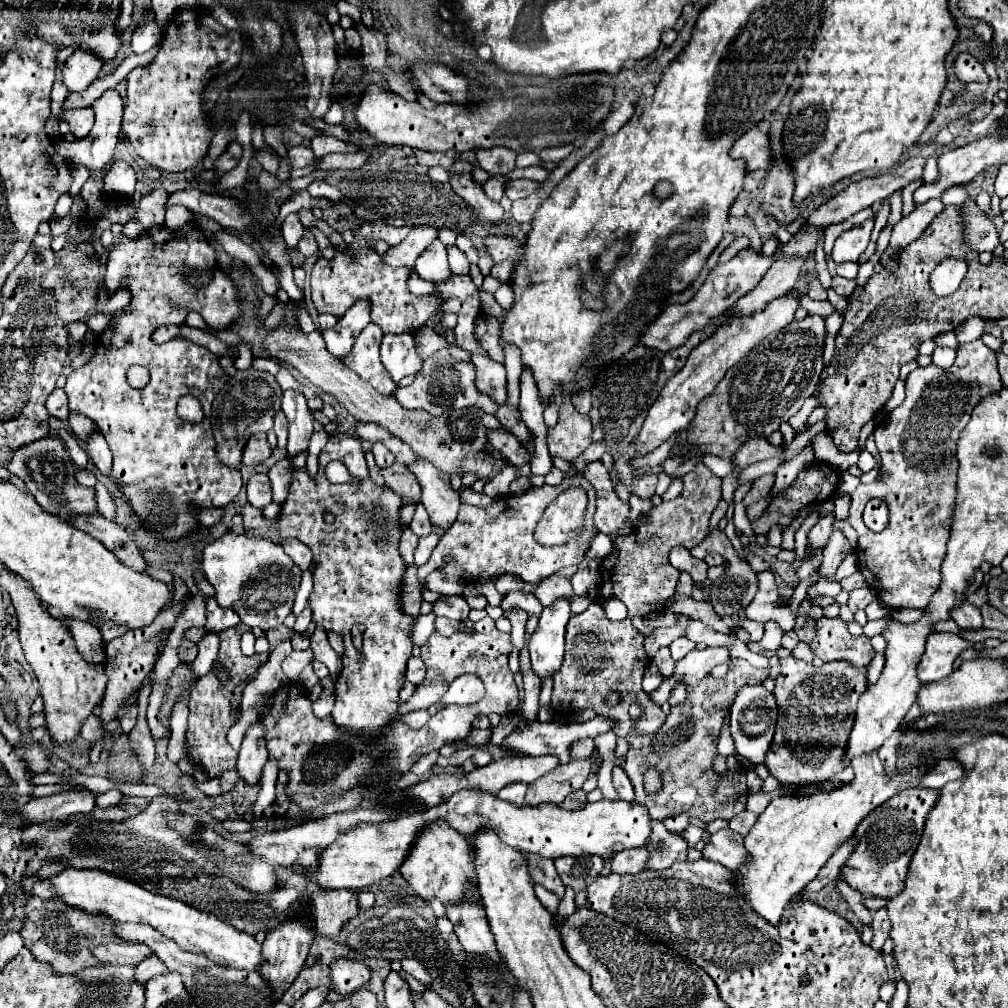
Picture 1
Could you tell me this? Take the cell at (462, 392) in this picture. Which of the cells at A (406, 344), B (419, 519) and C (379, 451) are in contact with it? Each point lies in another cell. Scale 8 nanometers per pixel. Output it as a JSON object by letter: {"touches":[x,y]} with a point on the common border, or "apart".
{"A":{"touches":[418,370]},"B":"apart","C":"apart"}

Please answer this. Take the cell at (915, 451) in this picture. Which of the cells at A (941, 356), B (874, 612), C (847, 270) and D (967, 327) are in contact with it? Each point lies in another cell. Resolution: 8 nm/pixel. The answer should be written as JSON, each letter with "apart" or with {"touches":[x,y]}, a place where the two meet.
{"A":{"touches":[947,367]},"B":{"touches":[882,603]},"C":"apart","D":{"touches":[969,341]}}

